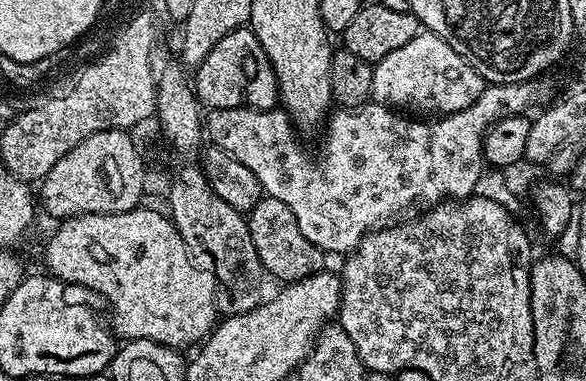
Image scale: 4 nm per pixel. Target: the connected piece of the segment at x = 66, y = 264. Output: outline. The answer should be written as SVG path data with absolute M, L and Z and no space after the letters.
M139 207L132 211L124 211L123 213L80 213L73 217L65 218L61 222L62 225L50 237L50 242L46 245L46 265L53 276L65 281L67 285L83 285L86 289L90 289L99 298L102 297L110 304L110 321L113 332L119 338L126 341L135 341L136 339L148 339L155 341L161 345L167 345L173 349L185 350L185 345L197 346L209 334L210 330L216 324L216 318L219 316L218 305L214 302L214 289L216 293L216 282L213 272L209 268L201 269L196 262L190 258L191 246L180 235L180 231L170 220L165 212L157 213L154 209L146 209L147 207Z

